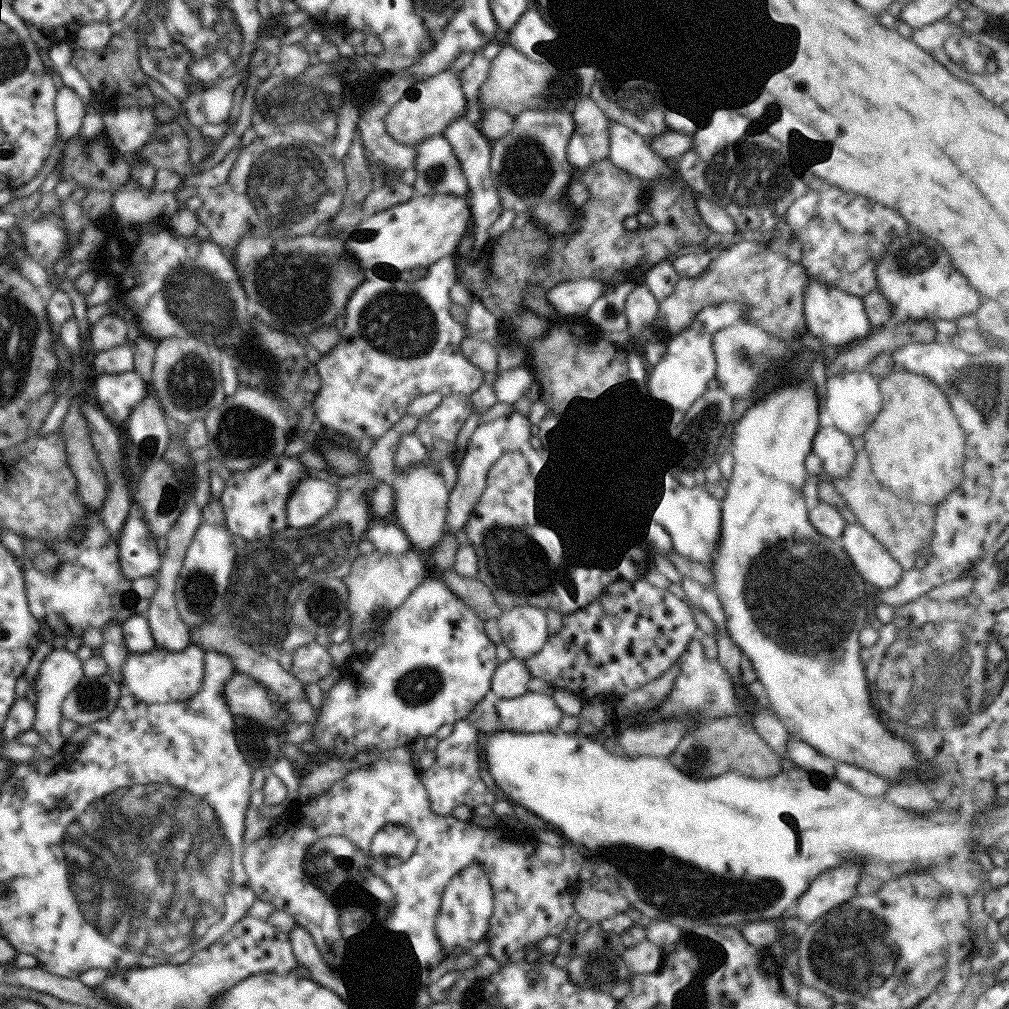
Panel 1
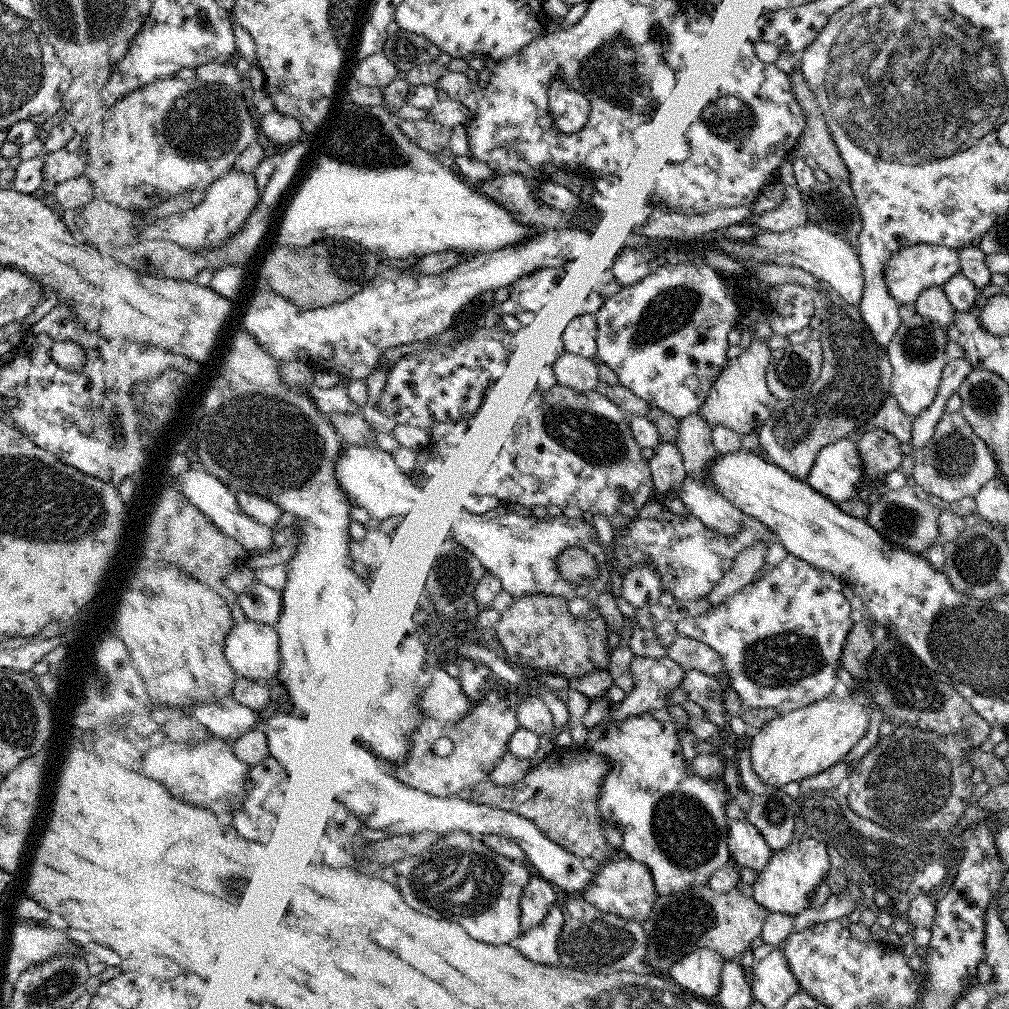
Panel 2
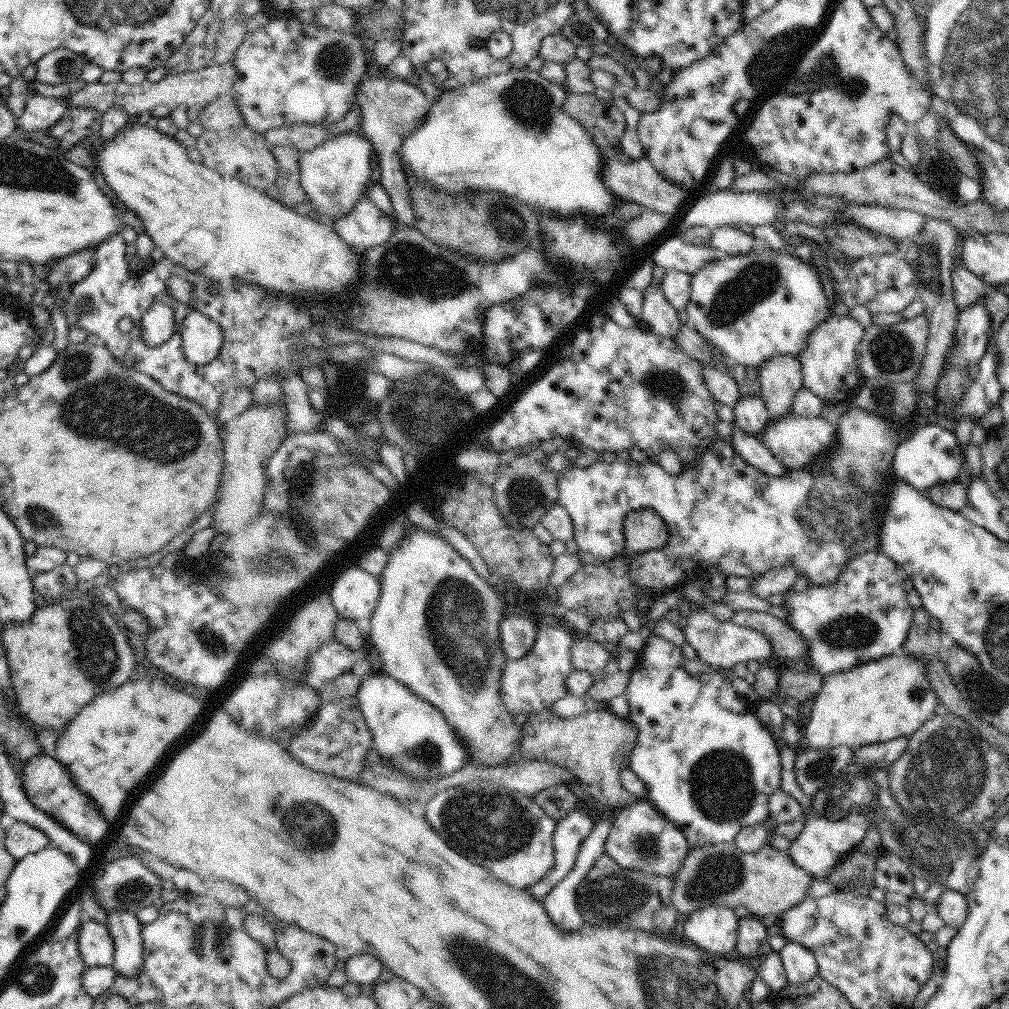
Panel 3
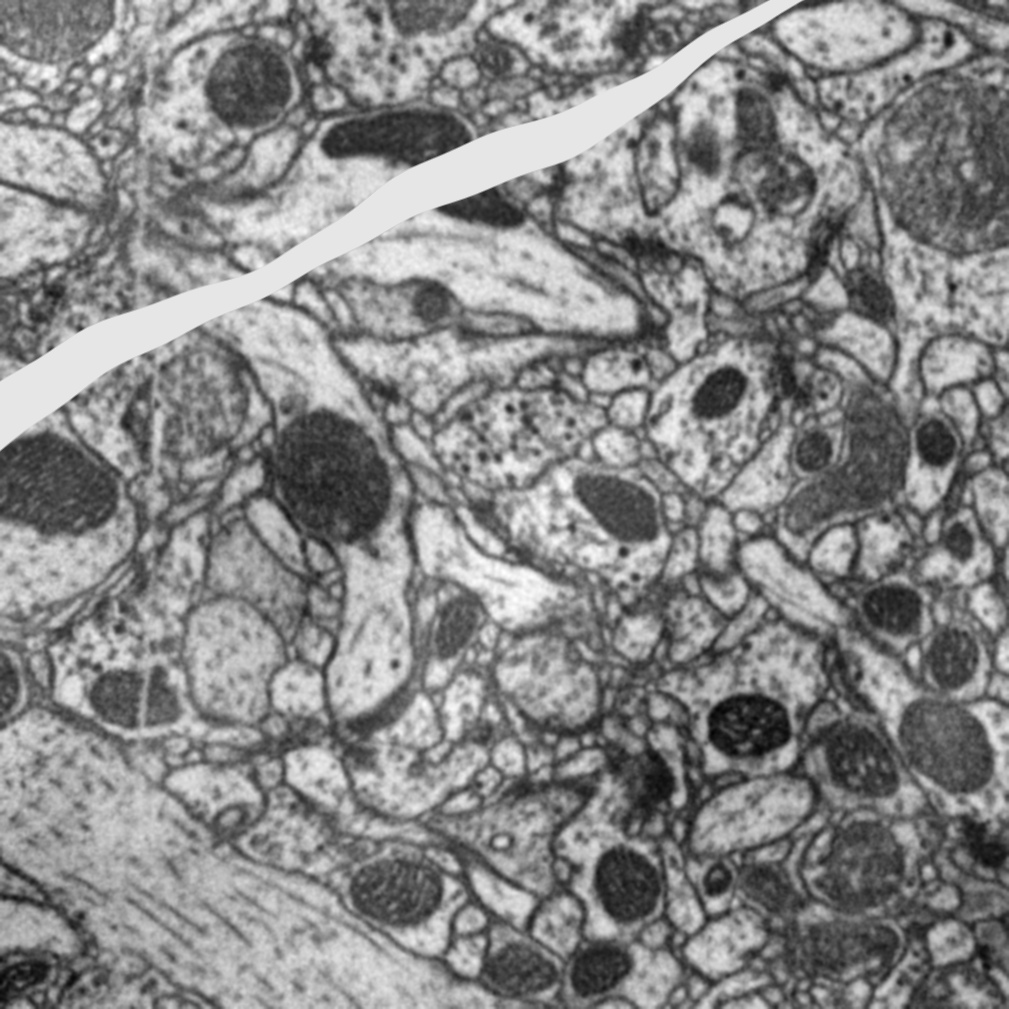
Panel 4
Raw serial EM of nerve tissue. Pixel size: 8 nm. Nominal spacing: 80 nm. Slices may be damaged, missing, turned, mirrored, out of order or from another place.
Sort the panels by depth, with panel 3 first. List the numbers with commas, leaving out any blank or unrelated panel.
3, 2, 4, 1

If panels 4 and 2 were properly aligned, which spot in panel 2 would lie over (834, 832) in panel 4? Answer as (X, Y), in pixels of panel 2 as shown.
(878, 752)

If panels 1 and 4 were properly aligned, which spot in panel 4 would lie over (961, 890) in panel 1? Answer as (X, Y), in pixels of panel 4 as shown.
(142, 153)

